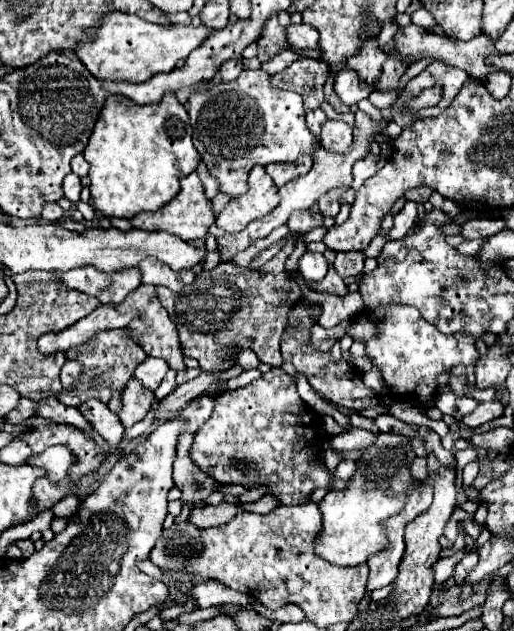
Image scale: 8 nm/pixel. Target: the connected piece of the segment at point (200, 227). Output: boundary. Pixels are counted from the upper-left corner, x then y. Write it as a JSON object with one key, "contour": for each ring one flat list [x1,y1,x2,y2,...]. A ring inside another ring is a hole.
{"contour":[[191,173,185,179,181,179,181,191,177,193,177,197,173,201,169,201,167,205,163,205,161,209,153,211,153,213,139,213,137,217,129,219,129,223,133,225,133,229,167,231,167,233,179,235,183,241,191,241,191,239,205,237,209,231,209,225,215,223,215,217,217,215,213,213,213,203,205,199,201,179,197,177,197,173]]}

